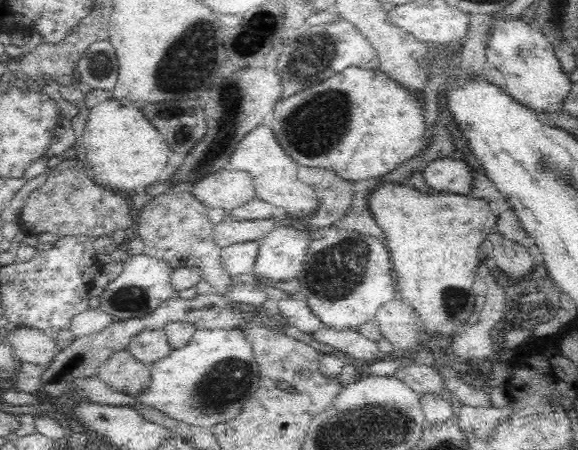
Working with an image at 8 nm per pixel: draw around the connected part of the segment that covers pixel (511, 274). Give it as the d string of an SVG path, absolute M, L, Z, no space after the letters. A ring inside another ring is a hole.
M494 230L480 244L478 257L494 264L507 278L521 278L537 264L536 253Z

